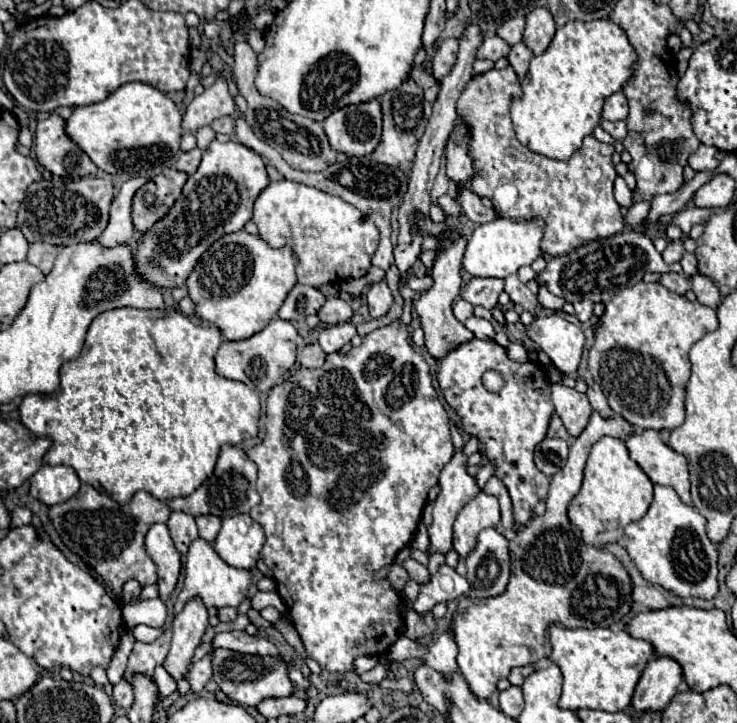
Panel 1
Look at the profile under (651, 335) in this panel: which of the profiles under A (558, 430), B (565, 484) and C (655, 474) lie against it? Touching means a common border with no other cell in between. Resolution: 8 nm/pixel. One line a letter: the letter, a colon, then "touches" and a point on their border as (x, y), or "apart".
A: apart
B: touches (626, 420)
C: touches (648, 429)

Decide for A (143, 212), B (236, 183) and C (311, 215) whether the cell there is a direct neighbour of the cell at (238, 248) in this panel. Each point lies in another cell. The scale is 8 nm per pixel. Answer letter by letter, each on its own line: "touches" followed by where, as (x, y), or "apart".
A: apart
B: touches (207, 249)
C: touches (281, 247)

